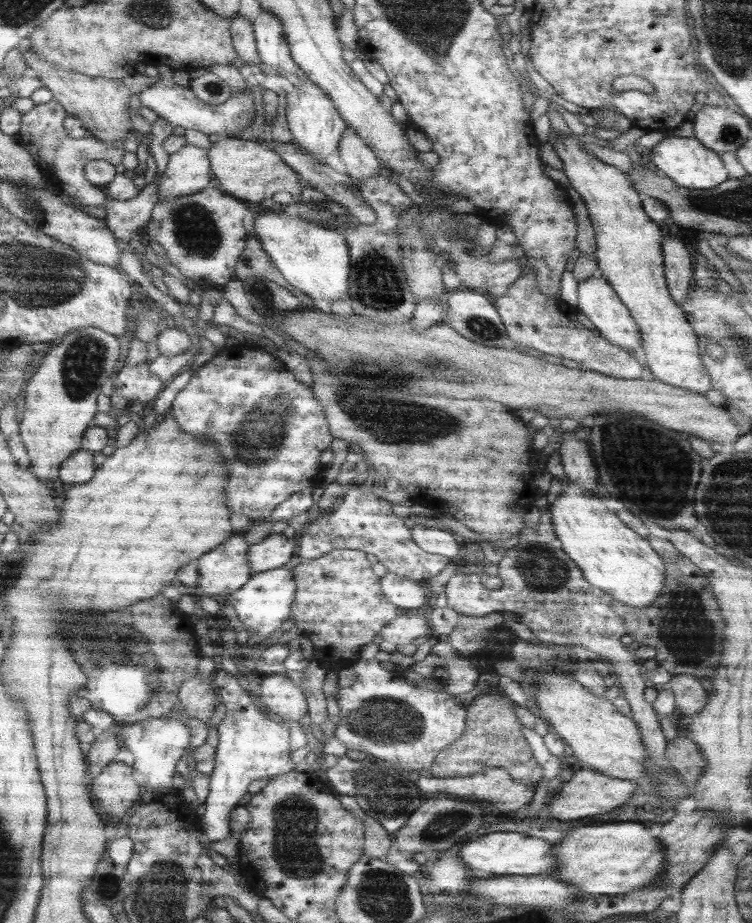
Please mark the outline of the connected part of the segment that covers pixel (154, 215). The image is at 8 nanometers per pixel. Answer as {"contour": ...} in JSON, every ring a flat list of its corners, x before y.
{"contour":[[215,186,174,200,159,200,151,212,146,236,160,244,171,264,190,281,225,285,234,279,235,264,246,244,250,211,243,201]]}

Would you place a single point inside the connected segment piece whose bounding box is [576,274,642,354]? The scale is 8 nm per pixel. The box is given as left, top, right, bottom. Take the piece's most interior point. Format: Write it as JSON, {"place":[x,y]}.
{"place":[596,299]}

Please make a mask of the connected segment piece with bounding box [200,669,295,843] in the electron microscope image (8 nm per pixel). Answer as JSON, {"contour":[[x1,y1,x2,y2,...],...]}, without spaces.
{"contour":[[223,669,215,671,210,678,218,700,226,706,222,720,212,726,219,740,213,758,214,768,209,776,209,793,203,802,206,809,200,817,203,834,208,836,211,843,230,836,230,812,248,792,251,782,286,774,295,767,289,758,292,752,289,747,289,723,276,723,264,717,264,713,250,698,249,692,236,679]]}

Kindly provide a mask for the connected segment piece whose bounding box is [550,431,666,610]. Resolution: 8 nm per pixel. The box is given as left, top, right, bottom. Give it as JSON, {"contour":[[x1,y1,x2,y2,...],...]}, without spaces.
{"contour":[[566,431,556,453,561,458,568,482,572,482,550,504,557,546,562,546,561,549,576,563,590,586,603,590,627,607,638,610,649,607,661,595,664,586,666,569,663,558,648,546,648,540,628,528,617,514,606,510,598,492,594,492,594,488,598,488,598,472,585,441,574,431]]}

